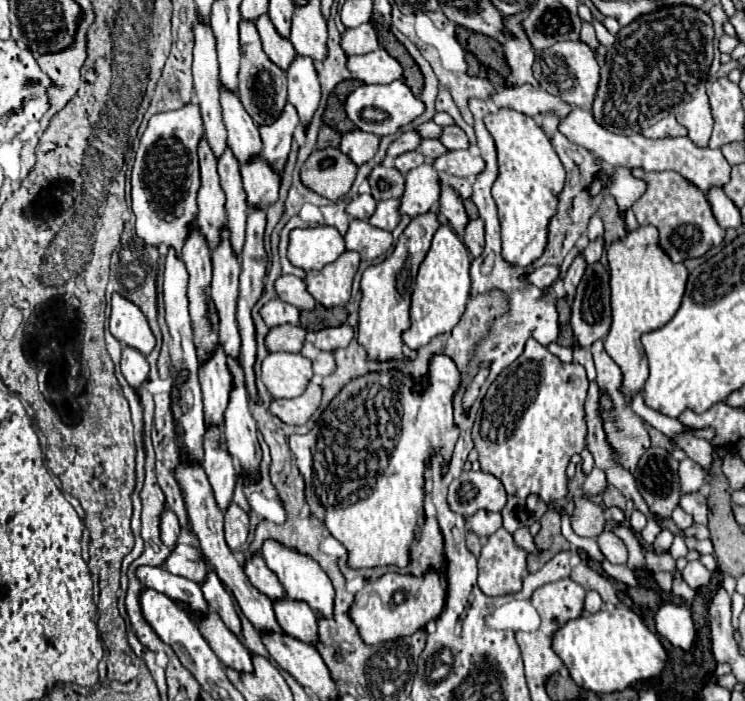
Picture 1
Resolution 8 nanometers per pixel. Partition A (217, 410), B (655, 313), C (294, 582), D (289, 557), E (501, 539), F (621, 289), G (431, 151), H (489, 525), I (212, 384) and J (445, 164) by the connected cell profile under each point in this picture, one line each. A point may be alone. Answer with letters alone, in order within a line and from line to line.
A I
B F
C D
E
G
H
J

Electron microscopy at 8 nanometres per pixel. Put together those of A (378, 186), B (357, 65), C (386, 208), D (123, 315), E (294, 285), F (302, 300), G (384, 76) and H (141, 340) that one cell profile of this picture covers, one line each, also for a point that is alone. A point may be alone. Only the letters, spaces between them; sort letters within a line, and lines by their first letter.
A
B G
C
D H
E F

